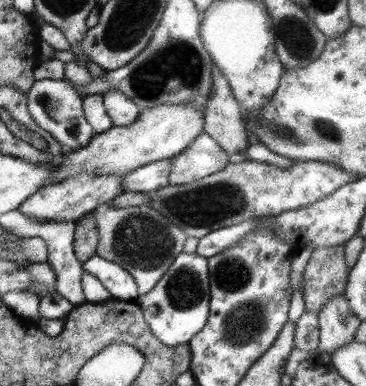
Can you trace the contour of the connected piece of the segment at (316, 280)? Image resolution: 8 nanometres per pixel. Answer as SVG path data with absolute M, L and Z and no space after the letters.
M344 244L315 248L302 273L300 285L304 310L317 312L337 294L344 294L347 284Z

